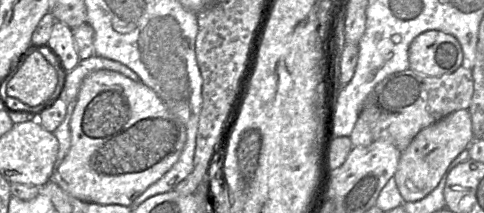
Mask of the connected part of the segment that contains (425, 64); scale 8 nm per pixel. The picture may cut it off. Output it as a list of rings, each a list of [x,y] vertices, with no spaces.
[[[428,30],[414,38],[408,57],[409,69],[424,76],[440,77],[462,66],[463,52],[453,35]]]

